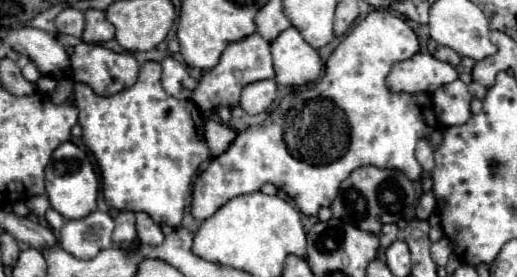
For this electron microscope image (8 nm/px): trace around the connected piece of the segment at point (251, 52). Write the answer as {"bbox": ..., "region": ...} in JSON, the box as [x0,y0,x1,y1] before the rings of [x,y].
{"bbox":[191,33,275,113],"region":[[[253,33],[241,41],[227,45],[219,63],[201,75],[191,101],[195,101],[203,113],[215,111],[221,105],[233,109],[239,105],[239,95],[245,85],[261,81],[261,79],[273,79],[273,77],[275,77],[275,71],[273,71],[273,63],[271,63],[269,43],[259,33]]]}

